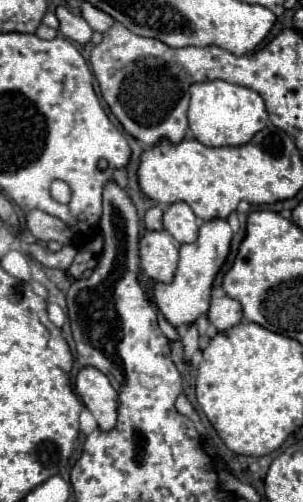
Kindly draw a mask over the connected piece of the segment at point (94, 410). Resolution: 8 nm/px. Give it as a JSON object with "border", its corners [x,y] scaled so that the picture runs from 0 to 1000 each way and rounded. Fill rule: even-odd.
{"border":[[[274,729],[248,753],[248,777],[333,857],[366,857],[386,841],[386,781],[360,753],[314,729]]]}

